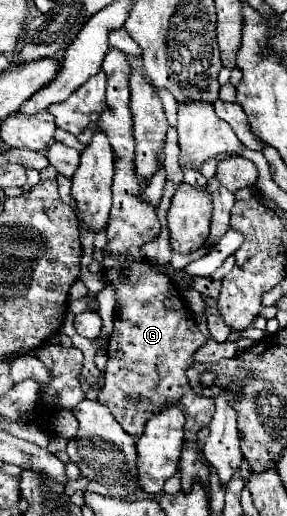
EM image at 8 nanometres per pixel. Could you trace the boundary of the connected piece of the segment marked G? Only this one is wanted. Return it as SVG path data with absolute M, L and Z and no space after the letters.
M110 47L108 49L108 53L106 53L106 57L104 57L104 63L102 63L102 69L106 71L106 75L108 75L108 87L106 87L106 103L108 103L108 107L106 107L106 111L100 115L100 119L98 119L98 123L96 123L96 127L98 129L102 129L102 131L106 131L106 135L108 135L108 139L110 139L110 145L112 145L112 149L114 149L114 159L116 159L116 173L114 173L114 185L112 185L112 193L114 193L114 203L112 203L112 211L110 211L110 221L108 221L108 229L106 229L106 233L108 233L108 245L106 245L106 255L104 255L104 279L110 283L110 285L114 285L116 287L116 317L114 317L114 331L112 331L112 335L110 335L110 339L108 339L108 347L106 347L106 355L110 357L108 359L108 365L106 365L106 371L104 371L104 385L102 385L102 391L98 393L98 401L102 403L102 405L106 405L108 409L110 409L110 413L114 415L114 419L118 419L118 423L122 425L122 429L126 429L126 433L130 433L130 435L140 435L142 431L144 431L144 425L146 425L146 421L152 417L152 415L156 415L166 403L174 403L174 405L178 405L182 411L184 411L184 415L186 415L186 443L184 443L184 449L182 449L182 459L180 459L180 471L182 471L182 491L190 491L190 487L192 487L192 483L194 481L202 481L204 483L204 487L206 487L206 493L210 493L210 489L208 489L208 469L206 469L206 465L198 459L198 451L196 451L196 433L204 427L204 425L208 425L210 423L210 419L212 419L212 413L214 413L214 399L212 397L202 397L202 395L198 395L198 393L194 393L192 391L192 387L190 387L190 381L188 381L188 377L186 377L186 371L188 371L188 367L194 363L194 353L206 343L206 337L200 333L200 329L196 327L196 321L194 321L194 315L186 309L186 305L184 305L184 301L182 301L182 295L180 295L180 291L176 289L176 285L170 281L170 277L168 275L162 275L162 273L156 273L156 271L152 271L150 269L150 265L145 259L145 255L140 253L140 245L144 245L146 241L150 241L150 239L154 239L158 233L160 233L160 223L158 223L158 217L156 217L156 209L152 207L152 205L148 205L148 203L142 203L142 201L138 201L136 199L136 195L146 187L142 181L138 181L136 179L136 175L134 175L134 137L132 137L132 115L130 115L130 107L128 107L128 103L130 103L130 73L132 73L132 67L130 67L130 61L128 61L128 55L124 53L124 51L120 51L120 49L116 49L116 47Z

